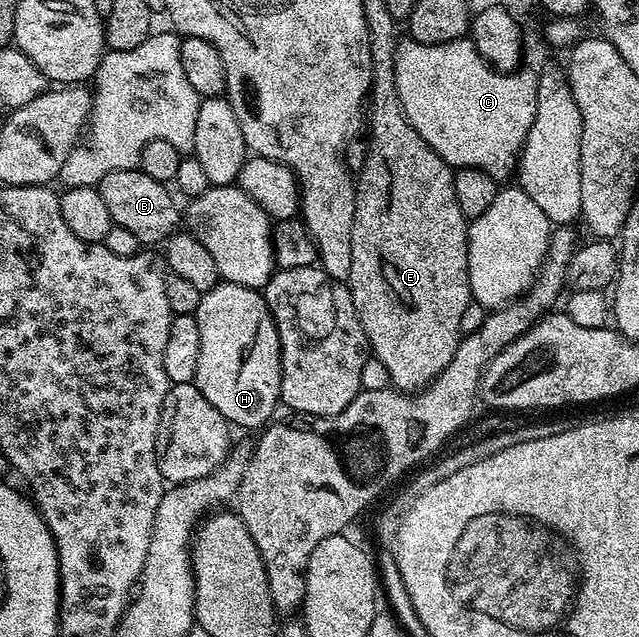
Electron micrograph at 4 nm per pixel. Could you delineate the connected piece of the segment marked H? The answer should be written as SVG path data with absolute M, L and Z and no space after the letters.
M221 280L213 289L200 294L194 316L198 332L202 334L202 348L198 350L198 371L194 382L198 391L202 391L204 398L228 420L229 426L241 425L244 429L256 430L267 426L273 420L272 412L276 405L278 409L281 404L282 355L278 327L270 315L263 292Z

